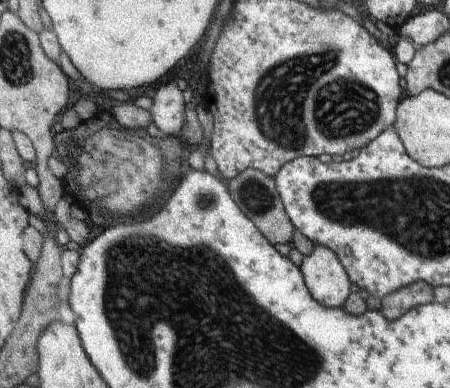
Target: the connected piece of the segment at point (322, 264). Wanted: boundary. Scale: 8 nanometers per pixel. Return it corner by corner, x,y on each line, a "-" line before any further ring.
313,246
308,256
302,256
299,265
300,272
303,274
304,286
309,295
326,308
341,308
342,303
347,299
350,281
346,276
343,266
339,263
337,256
323,246

